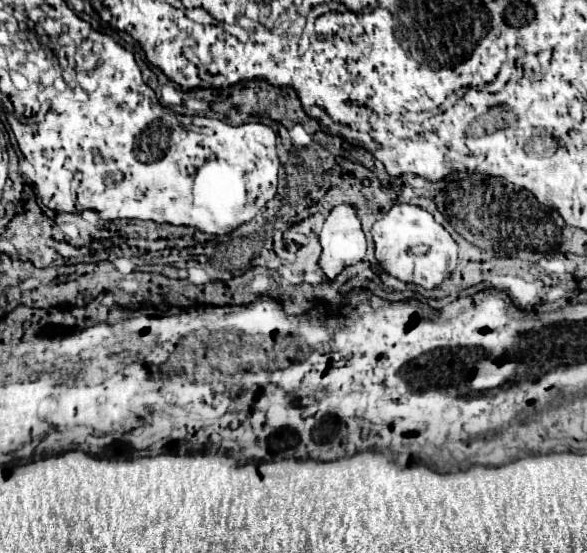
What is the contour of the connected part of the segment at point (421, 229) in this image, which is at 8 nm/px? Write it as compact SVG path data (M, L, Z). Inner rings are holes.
M393 205L391 211L371 227L371 237L375 243L375 259L387 275L423 289L439 287L457 265L457 243L435 223L431 213L417 205Z

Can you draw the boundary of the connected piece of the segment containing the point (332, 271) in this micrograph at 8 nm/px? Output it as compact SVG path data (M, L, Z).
M337 205L319 233L323 253L319 267L333 281L345 267L359 263L365 257L367 239L351 205Z

